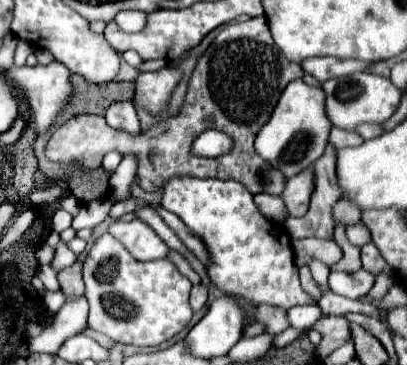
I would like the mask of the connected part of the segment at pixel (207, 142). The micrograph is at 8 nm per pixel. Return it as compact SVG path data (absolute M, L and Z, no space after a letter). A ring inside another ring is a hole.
M205 131L201 133L197 139L193 142L191 151L196 155L207 155L207 157L215 157L215 155L221 155L221 153L227 153L231 149L231 139L227 139L227 135L223 135L221 139L221 147L219 147L219 139L217 139L219 133L213 133L213 131Z

